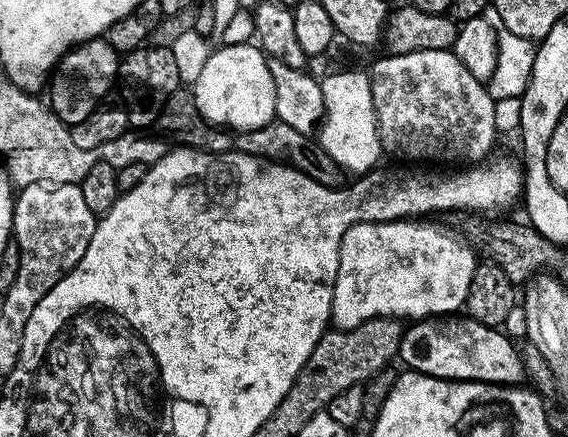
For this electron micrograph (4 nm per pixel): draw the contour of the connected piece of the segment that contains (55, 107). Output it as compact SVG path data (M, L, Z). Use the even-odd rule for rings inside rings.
M102 37L89 39L87 43L73 47L58 64L56 74L49 84L50 110L54 111L56 117L60 117L60 121L67 125L84 121L84 117L88 117L88 113L92 113L92 109L96 109L96 105L109 96L106 94L109 93L110 86L112 88L115 86L119 62L119 52L114 51L112 45L108 45Z

